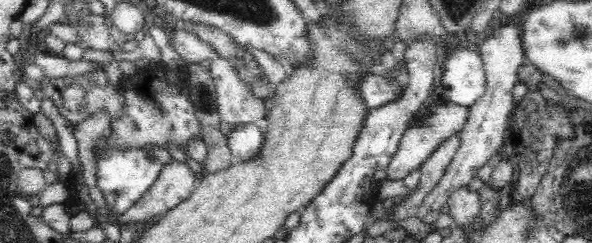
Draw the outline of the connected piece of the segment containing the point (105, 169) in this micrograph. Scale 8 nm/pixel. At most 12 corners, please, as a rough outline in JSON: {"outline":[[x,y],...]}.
{"outline":[[100,135],[96,188],[124,214],[163,163],[143,148]]}

